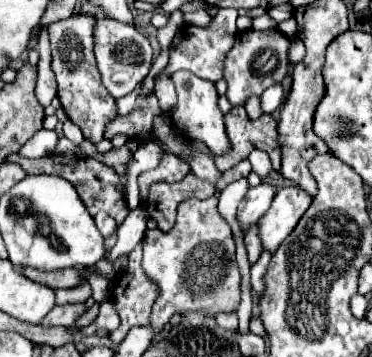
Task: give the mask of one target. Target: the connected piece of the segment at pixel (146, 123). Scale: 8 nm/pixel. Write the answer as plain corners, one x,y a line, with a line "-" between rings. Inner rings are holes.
153,94
151,96
139,96
131,114
117,116
115,120
109,122
109,126
105,128
105,138
111,140
117,134
125,134
127,138
151,136
155,116
163,116
163,110
159,108
157,98

